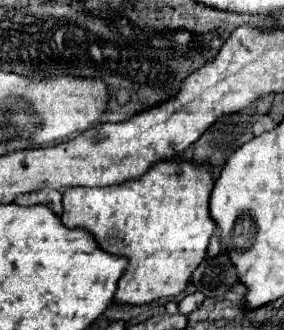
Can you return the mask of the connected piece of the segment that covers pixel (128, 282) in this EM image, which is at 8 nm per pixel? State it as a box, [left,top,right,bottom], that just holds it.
[61,162,215,304]

